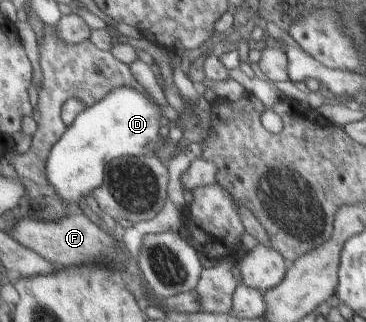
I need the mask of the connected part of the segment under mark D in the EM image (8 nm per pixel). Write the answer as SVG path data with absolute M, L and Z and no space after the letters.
M121 85L109 91L95 106L83 111L56 144L47 163L47 179L57 195L63 201L77 204L103 185L107 167L115 159L152 155L159 150L159 119L163 117L160 113L163 106L149 89Z

